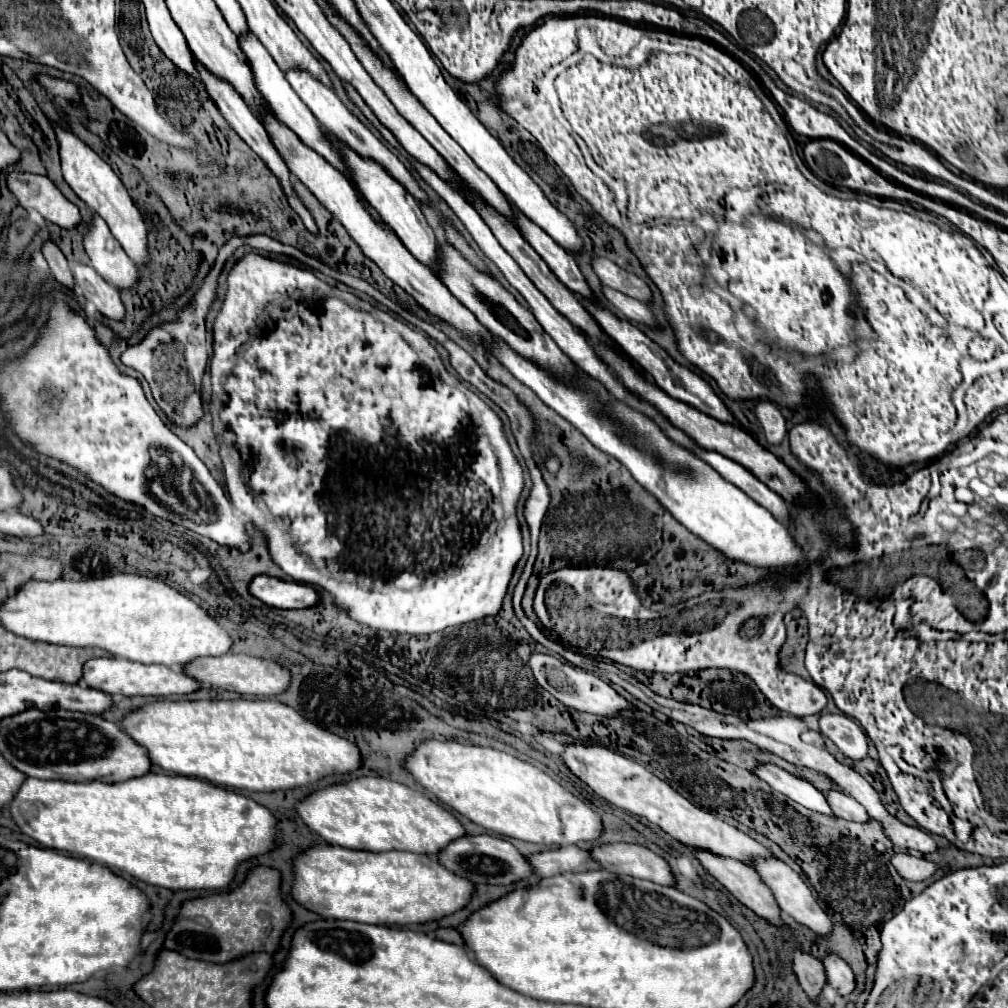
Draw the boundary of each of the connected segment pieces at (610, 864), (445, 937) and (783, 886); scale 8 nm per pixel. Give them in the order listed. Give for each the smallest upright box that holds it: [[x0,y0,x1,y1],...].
[[594,843,676,885],[436,927,464,945],[754,859,832,937]]

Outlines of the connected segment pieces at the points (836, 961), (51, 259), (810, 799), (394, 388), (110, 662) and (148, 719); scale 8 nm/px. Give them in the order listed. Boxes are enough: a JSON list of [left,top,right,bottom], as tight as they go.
[[822,955,856,995],[42,241,76,291],[754,765,834,817],[208,253,524,635],[80,659,200,697],[122,699,364,791]]

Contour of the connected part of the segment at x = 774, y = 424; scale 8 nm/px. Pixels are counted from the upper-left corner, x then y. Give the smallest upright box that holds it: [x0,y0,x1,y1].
[756,399,786,445]

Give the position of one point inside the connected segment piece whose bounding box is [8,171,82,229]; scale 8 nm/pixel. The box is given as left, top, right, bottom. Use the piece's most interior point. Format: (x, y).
(36, 192)

